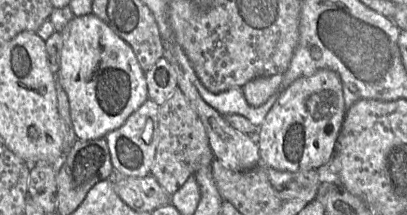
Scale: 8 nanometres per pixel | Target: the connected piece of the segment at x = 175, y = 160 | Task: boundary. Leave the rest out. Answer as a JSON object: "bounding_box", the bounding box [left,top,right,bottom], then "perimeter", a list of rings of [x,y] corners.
{"bounding_box":[150,87,214,195],"perimeter":[[[178,87],[158,109],[159,140],[150,174],[172,195],[194,173],[210,167],[214,155],[203,123]]]}

